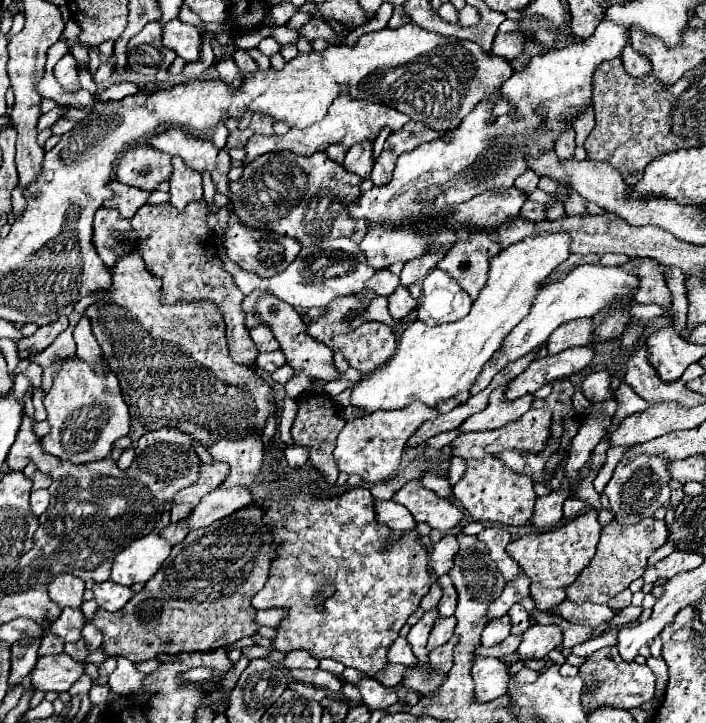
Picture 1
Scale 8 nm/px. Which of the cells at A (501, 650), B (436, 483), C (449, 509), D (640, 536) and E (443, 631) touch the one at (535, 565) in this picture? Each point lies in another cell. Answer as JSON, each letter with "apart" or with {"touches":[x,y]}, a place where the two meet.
{"A":"apart","B":"apart","C":"apart","D":{"touches":[585,565]},"E":"apart"}

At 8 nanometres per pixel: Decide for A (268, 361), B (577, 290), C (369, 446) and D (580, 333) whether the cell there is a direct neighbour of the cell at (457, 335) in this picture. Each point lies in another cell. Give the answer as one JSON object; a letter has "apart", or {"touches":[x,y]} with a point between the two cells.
{"A":"apart","B":{"touches":[520,320]},"C":{"touches":[400,409]},"D":"apart"}

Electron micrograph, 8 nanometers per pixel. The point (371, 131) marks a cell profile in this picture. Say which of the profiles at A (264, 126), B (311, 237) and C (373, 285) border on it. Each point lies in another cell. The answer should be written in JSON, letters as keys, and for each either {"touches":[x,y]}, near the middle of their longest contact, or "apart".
{"A":{"touches":[263,134]},"B":{"touches":[287,150]},"C":"apart"}

